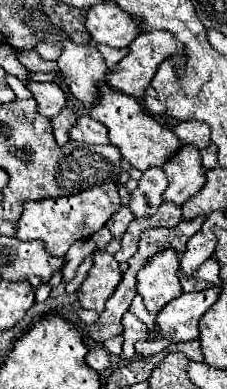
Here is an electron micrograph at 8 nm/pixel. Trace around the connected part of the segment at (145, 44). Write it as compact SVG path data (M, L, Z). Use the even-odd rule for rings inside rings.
M146 31L142 35L138 35L132 45L130 45L130 53L122 59L122 63L118 65L116 71L110 71L106 81L110 87L122 91L122 93L128 93L132 95L134 99L142 99L146 89L150 87L156 71L158 71L158 65L166 59L172 59L174 55L178 55L178 61L176 61L176 69L182 67L182 59L184 59L184 47L178 45L178 41L168 35L166 31Z

